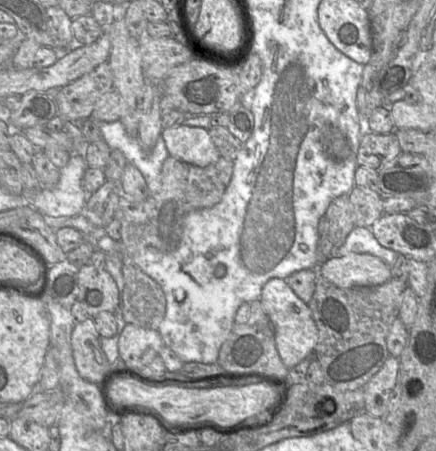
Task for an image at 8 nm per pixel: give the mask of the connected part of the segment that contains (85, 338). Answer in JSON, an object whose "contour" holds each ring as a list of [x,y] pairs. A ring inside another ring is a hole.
{"contour":[[[92,317],[76,323],[72,335],[71,346],[76,369],[86,381],[97,384],[110,364],[100,345],[98,333]]]}

